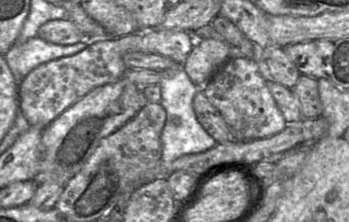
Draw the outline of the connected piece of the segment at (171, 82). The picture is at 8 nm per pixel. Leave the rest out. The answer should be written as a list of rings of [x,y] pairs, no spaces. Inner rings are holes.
[[[182,66],[162,71],[165,74],[159,83],[161,87],[159,103],[166,111],[166,122],[161,133],[161,163],[171,162],[185,154],[200,153],[213,148],[217,142],[198,122],[193,108],[193,98],[200,88],[190,80]]]

